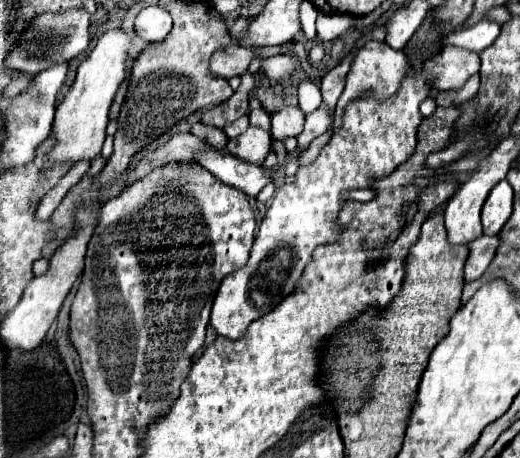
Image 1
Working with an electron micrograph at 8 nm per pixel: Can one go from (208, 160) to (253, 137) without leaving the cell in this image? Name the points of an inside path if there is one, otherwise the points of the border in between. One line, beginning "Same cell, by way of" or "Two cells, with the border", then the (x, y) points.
Two cells, with the border (225, 151), (228, 151), (230, 154), (232, 154), (232, 156), (235, 156), (236, 158), (247, 160), (252, 164), (262, 165)

